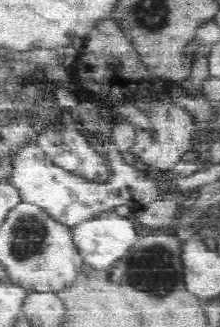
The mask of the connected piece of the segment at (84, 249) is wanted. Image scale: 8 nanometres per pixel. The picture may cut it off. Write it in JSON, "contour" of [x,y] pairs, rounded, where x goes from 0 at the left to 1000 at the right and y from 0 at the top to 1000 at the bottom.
{"contour":[[[523,645],[445,654],[423,667],[395,670],[373,682],[341,688],[323,700],[327,731],[341,737],[350,765],[382,786],[382,798],[436,823],[491,823],[509,817],[564,774],[582,774],[609,743],[632,728],[618,688],[600,682],[586,661],[550,664]]]}

